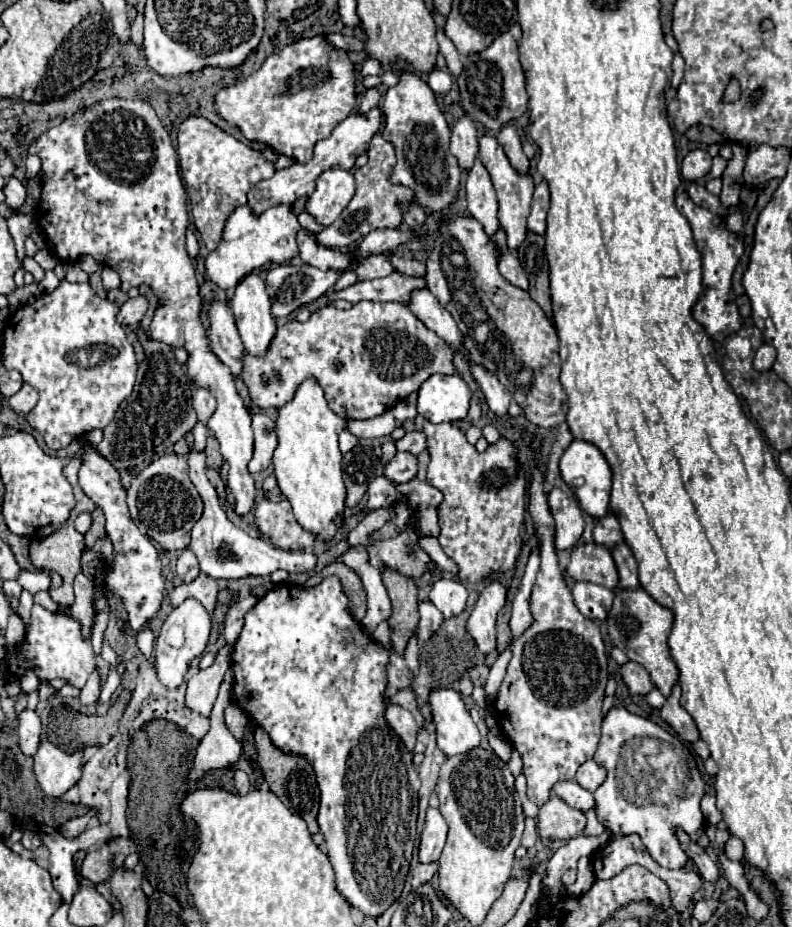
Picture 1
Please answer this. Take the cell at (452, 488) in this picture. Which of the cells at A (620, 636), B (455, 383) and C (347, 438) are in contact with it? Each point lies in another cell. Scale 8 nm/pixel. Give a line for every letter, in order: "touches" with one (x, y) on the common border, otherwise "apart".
A: apart
B: touches (437, 423)
C: apart

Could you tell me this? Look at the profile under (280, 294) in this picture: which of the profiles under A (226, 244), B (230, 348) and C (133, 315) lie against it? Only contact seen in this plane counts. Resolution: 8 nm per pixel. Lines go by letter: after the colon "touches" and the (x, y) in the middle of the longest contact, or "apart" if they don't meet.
A: touches (281, 264)
B: apart
C: apart

